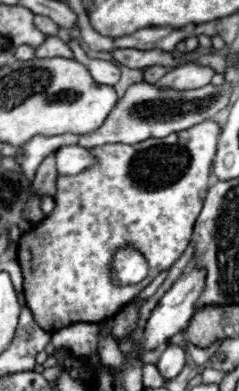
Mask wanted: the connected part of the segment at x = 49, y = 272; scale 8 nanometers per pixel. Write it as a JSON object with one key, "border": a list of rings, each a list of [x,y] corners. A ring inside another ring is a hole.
{"border":[[[204,120],[202,124],[196,124],[188,130],[180,130],[180,132],[174,132],[166,138],[148,138],[144,142],[138,142],[138,144],[104,144],[104,146],[96,146],[96,148],[90,148],[92,156],[96,158],[96,162],[82,170],[80,174],[74,174],[74,176],[60,176],[58,174],[58,180],[56,180],[56,206],[52,210],[52,214],[48,214],[46,218],[42,218],[42,222],[38,222],[32,230],[24,232],[18,240],[18,262],[20,262],[20,268],[22,268],[22,276],[24,276],[24,296],[26,296],[26,306],[30,308],[34,320],[38,322],[38,326],[50,334],[70,326],[70,324],[76,324],[76,322],[104,322],[104,320],[110,320],[114,318],[126,304],[130,304],[162,270],[168,270],[180,256],[182,252],[186,250],[186,246],[190,244],[192,240],[192,230],[194,230],[194,222],[204,206],[204,198],[206,198],[206,192],[208,192],[208,184],[210,184],[210,172],[212,172],[212,162],[214,162],[214,156],[216,156],[216,142],[218,142],[218,134],[220,134],[220,128],[218,124],[214,124],[214,120]],[[124,244],[134,244],[148,260],[148,266],[150,266],[150,276],[146,276],[140,284],[132,284],[132,286],[122,286],[118,288],[116,284],[112,284],[110,280],[110,260],[116,252],[116,248],[124,246]]]}

